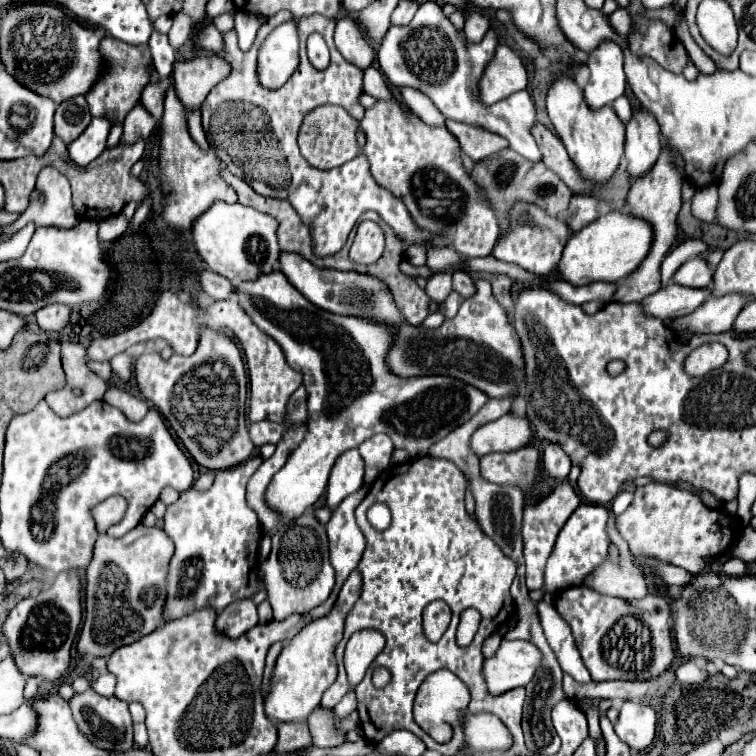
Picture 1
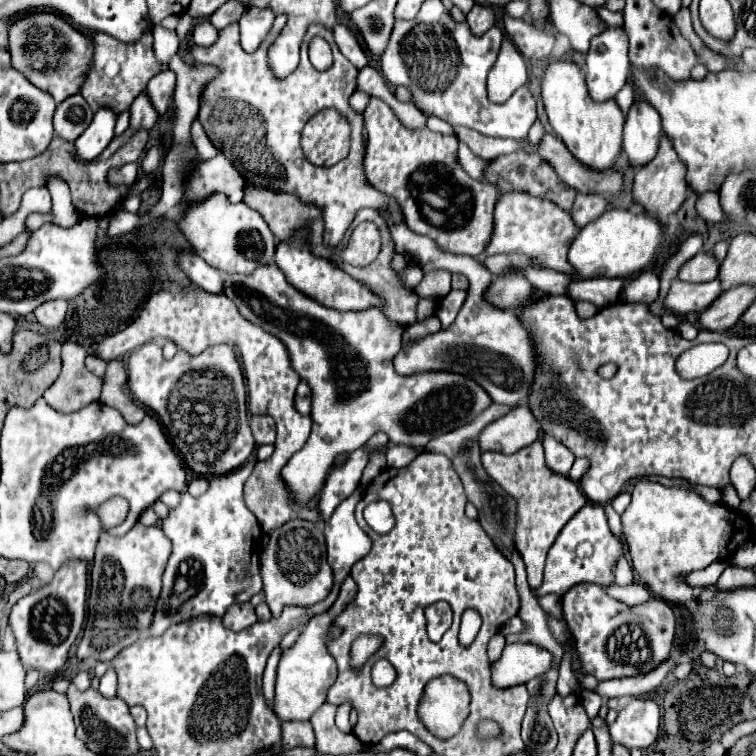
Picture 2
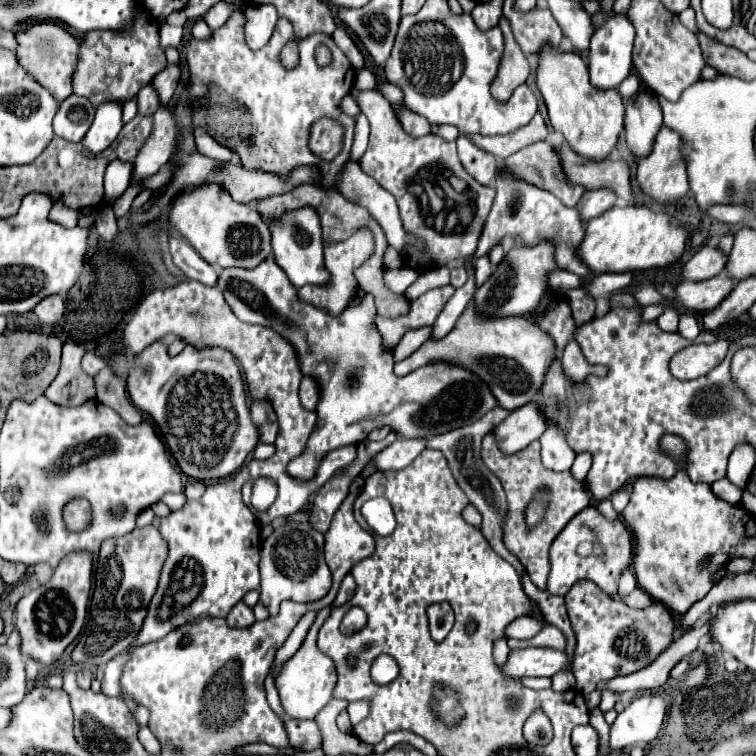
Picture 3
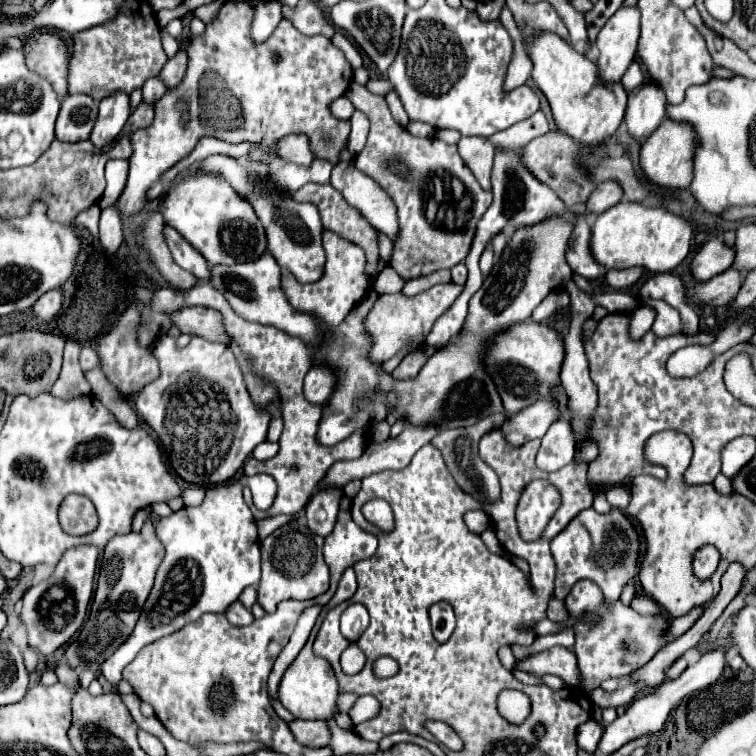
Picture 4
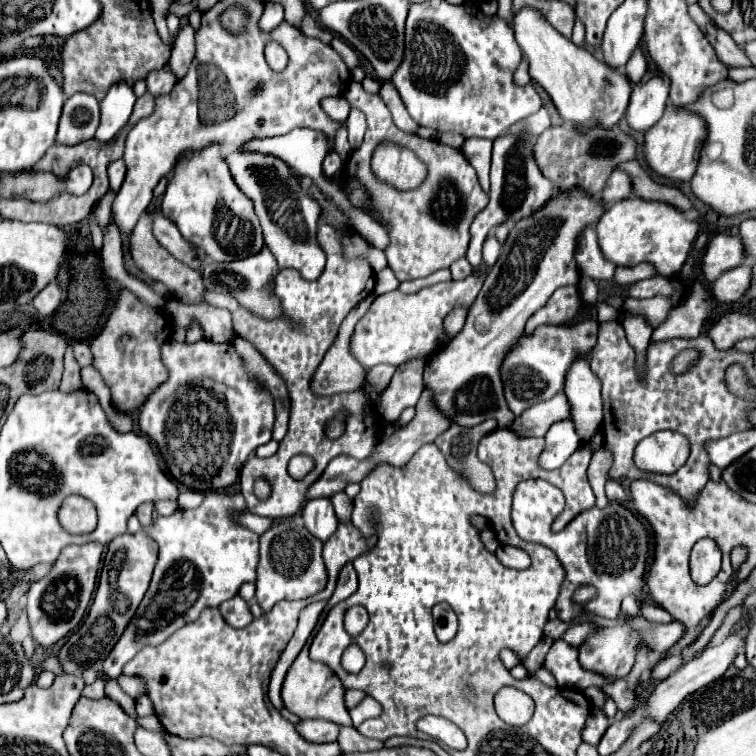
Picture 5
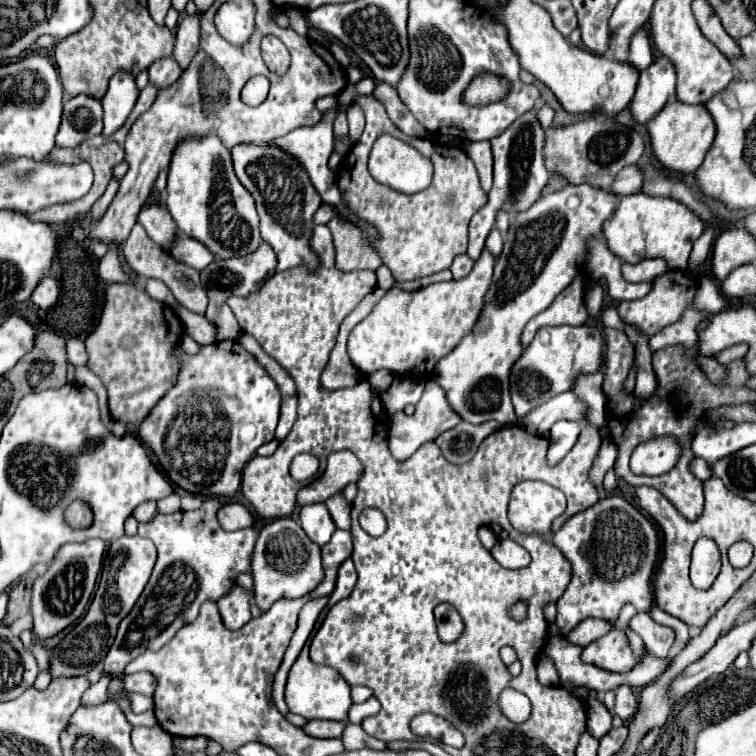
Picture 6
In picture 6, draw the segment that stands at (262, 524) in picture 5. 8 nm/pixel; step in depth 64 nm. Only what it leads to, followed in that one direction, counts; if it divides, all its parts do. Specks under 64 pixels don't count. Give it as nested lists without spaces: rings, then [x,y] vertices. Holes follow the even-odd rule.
[[[226,504],[218,512],[218,520],[224,530],[240,530],[240,528],[252,528],[254,516],[242,506],[242,504]]]

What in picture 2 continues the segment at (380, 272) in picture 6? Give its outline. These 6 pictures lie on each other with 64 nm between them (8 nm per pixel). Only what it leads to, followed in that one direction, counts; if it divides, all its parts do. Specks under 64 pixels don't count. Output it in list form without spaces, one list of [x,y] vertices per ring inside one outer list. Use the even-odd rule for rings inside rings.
[[[408,264],[408,268],[404,268],[402,272],[398,272],[400,276],[402,276],[402,280],[408,284],[408,286],[416,286],[416,284],[420,284],[420,280],[422,280],[422,270],[420,270],[420,266],[410,266]]]

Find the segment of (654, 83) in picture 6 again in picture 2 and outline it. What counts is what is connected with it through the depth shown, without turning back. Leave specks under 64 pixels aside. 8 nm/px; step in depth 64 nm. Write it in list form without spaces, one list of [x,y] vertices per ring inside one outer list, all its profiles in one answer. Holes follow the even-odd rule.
[[[642,102],[640,108],[630,108],[624,126],[622,146],[632,168],[642,168],[656,156],[660,136],[662,136],[660,116],[650,104]]]

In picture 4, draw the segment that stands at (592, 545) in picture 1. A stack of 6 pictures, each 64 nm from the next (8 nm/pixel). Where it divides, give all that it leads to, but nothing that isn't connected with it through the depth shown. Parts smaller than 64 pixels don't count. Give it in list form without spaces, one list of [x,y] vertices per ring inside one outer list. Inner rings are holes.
[[[594,508],[580,512],[580,516],[576,516],[576,520],[572,520],[572,524],[568,524],[568,528],[564,528],[564,532],[560,532],[550,546],[556,562],[556,584],[554,584],[556,598],[566,598],[574,582],[588,578],[600,586],[606,600],[614,602],[620,598],[622,588],[628,582],[632,582],[638,574],[640,538],[632,522],[616,508],[610,514],[598,514]],[[584,528],[588,532],[588,538],[584,536]]]

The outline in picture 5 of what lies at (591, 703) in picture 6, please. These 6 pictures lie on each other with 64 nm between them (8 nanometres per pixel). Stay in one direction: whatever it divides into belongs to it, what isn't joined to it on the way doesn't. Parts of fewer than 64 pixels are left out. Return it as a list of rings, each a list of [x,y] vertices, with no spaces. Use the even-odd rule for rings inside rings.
[[[594,708],[588,722],[586,722],[586,726],[584,726],[584,730],[582,730],[582,742],[588,742],[588,744],[596,746],[600,742],[602,734],[606,732],[608,724],[610,724],[610,720],[604,716],[604,712]]]

